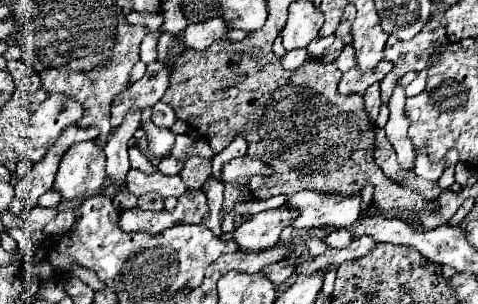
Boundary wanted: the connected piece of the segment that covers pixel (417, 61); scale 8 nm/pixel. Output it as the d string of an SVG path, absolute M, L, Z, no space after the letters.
M436 19L428 21L424 29L412 37L410 41L398 41L396 37L388 37L386 41L386 61L390 61L394 67L392 71L382 79L380 83L380 93L382 93L382 103L386 103L396 87L396 81L406 75L408 71L420 71L426 67L428 57L434 51L436 43L446 43L446 33L444 25Z

